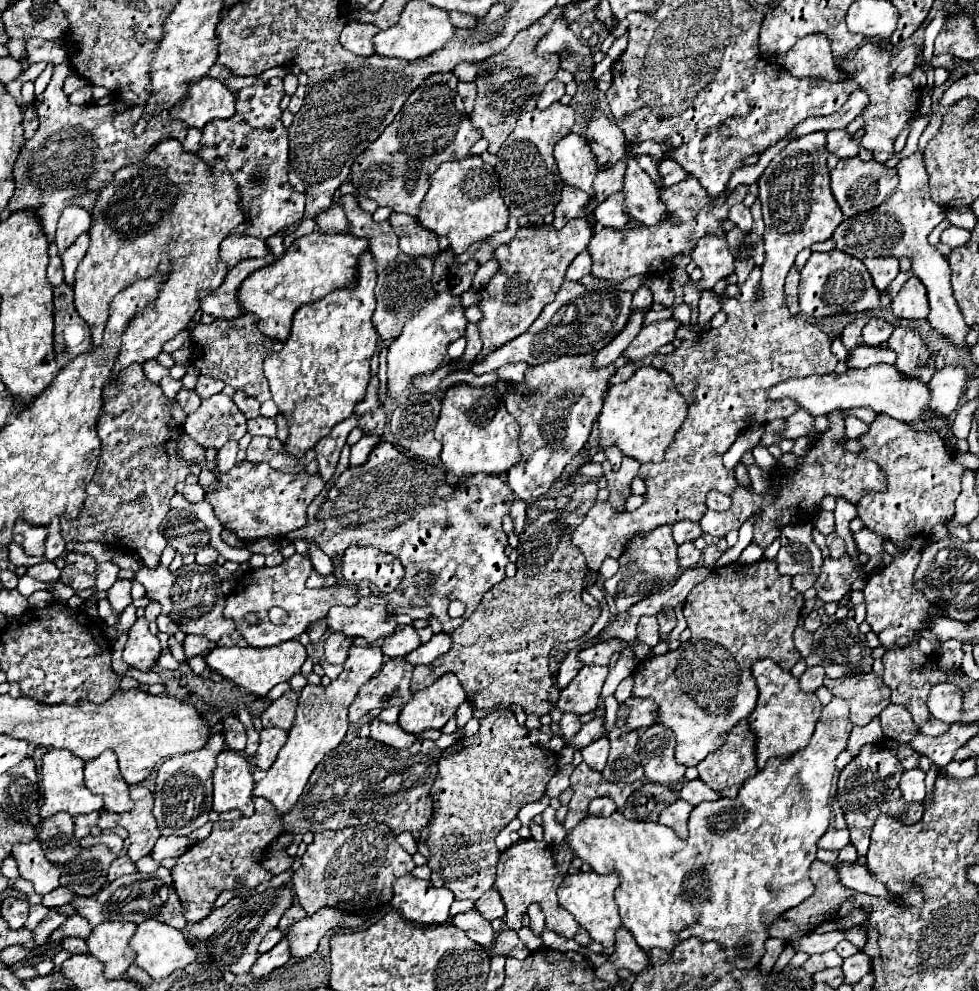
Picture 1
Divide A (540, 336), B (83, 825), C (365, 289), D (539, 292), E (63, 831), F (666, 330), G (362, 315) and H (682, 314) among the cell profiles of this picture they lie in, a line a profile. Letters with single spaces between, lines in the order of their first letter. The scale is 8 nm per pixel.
A
B
C G
D
E
F
H

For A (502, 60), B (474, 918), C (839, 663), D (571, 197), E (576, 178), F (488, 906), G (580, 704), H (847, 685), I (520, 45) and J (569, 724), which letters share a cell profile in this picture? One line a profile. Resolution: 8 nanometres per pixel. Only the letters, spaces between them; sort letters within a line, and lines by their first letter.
A I
B
C
D
E
F
G
H
J

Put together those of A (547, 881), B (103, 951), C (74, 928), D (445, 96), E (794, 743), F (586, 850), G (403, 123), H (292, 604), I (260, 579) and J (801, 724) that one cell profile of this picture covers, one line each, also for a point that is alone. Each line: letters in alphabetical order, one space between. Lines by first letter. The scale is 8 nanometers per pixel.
A
B
C
D G
E J
F
H I

